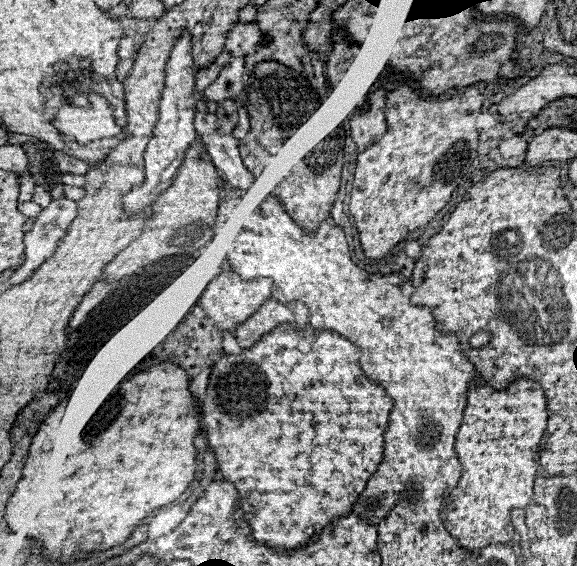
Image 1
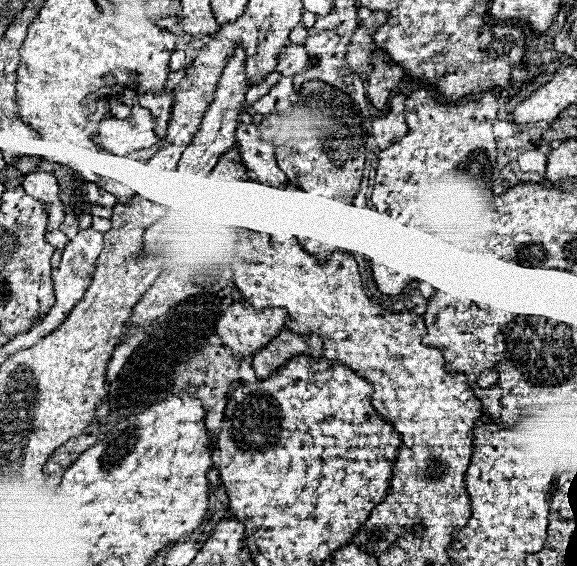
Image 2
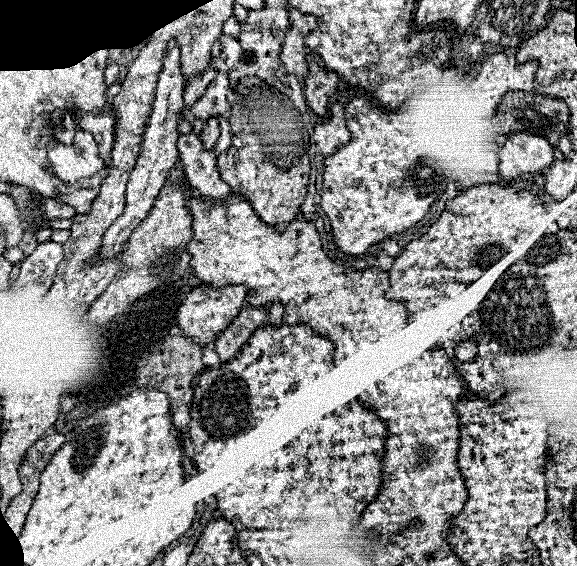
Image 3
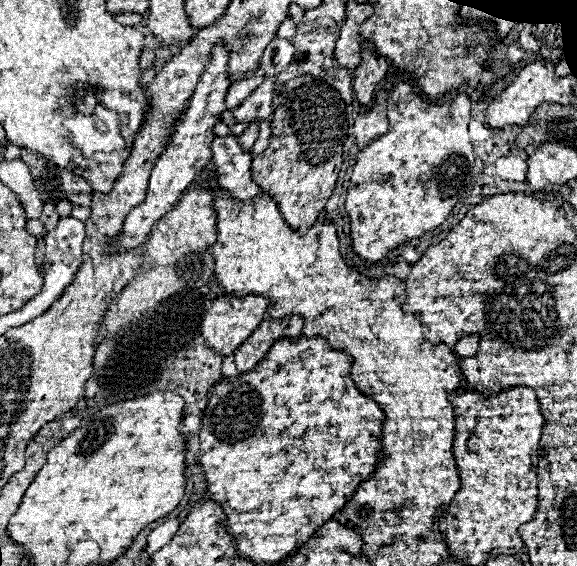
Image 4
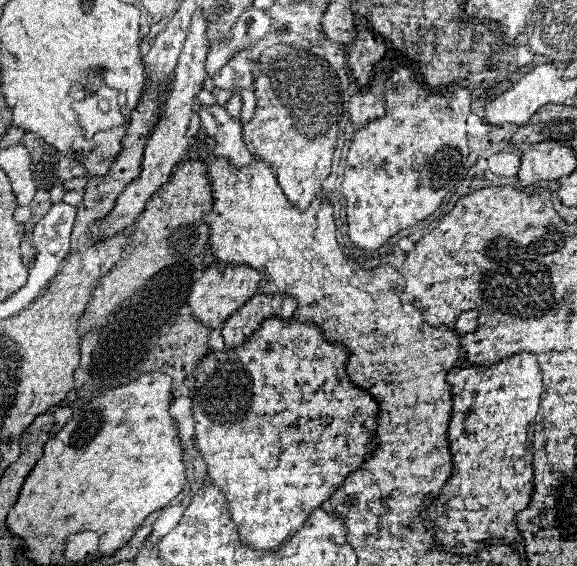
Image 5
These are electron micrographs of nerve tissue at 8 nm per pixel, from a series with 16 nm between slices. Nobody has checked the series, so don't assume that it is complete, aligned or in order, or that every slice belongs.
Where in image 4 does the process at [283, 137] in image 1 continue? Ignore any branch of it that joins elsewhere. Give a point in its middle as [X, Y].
[304, 158]

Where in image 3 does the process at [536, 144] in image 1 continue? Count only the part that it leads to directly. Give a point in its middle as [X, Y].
[524, 153]

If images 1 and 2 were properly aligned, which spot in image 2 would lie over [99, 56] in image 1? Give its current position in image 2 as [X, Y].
[148, 68]

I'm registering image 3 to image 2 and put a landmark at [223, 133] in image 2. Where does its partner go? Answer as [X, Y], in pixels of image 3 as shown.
[165, 148]

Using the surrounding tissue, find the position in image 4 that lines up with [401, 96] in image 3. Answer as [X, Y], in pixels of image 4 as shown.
[442, 87]

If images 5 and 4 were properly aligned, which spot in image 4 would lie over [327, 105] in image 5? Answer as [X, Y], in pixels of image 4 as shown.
[333, 130]

